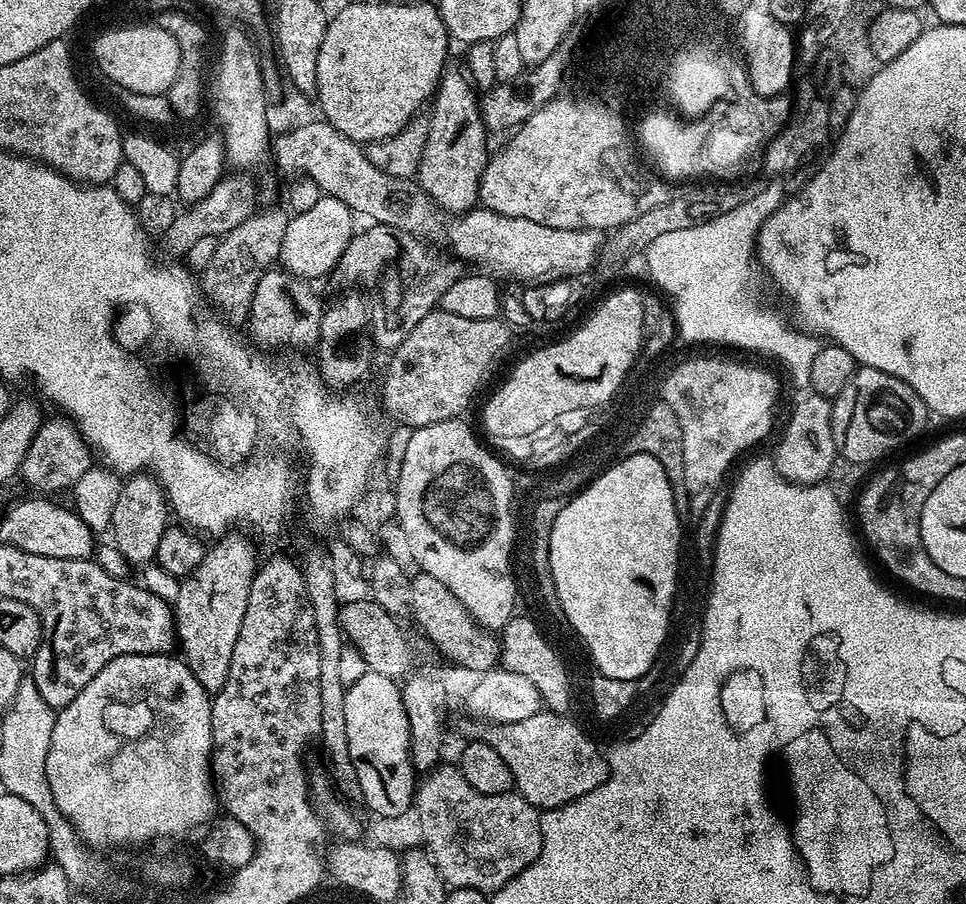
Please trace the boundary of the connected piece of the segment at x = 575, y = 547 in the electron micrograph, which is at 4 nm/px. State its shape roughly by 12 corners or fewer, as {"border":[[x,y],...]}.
{"border":[[646,453],[556,513],[549,570],[595,671],[670,636],[674,485]]}

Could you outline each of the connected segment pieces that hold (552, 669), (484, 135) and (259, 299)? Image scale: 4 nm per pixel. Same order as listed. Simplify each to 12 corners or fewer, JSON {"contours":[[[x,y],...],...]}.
{"contours":[[[530,617],[499,629],[499,667],[525,676],[547,711],[572,704],[564,660]],[[440,78],[415,179],[442,210],[477,207],[490,129],[473,81]],[[269,270],[246,328],[264,350],[315,349],[325,305],[309,281]]]}

